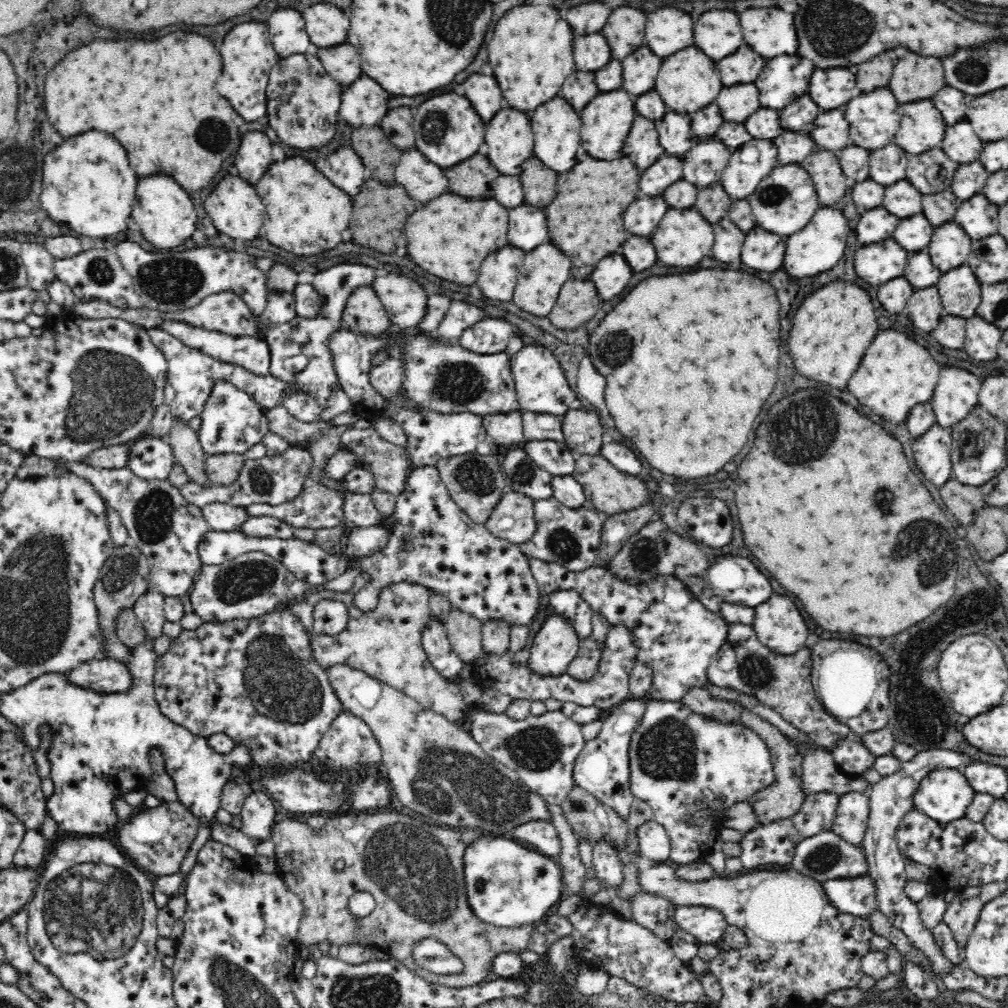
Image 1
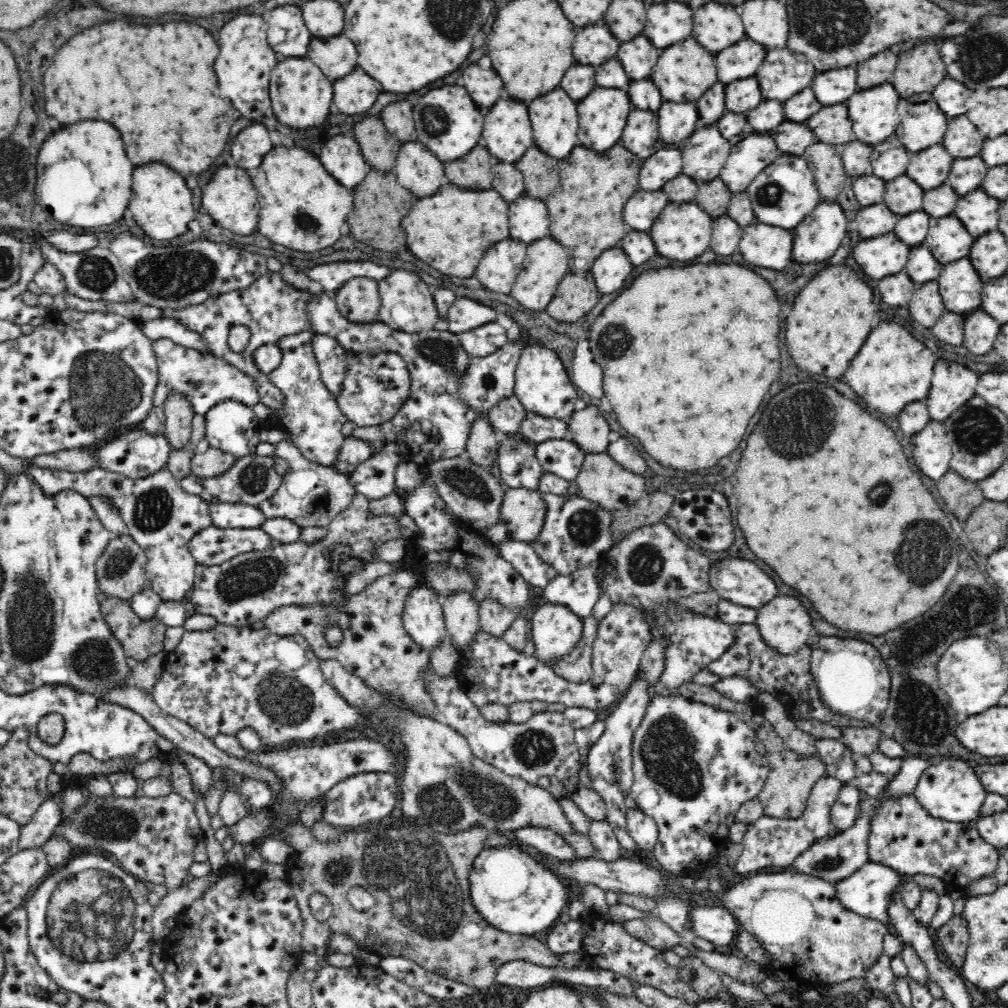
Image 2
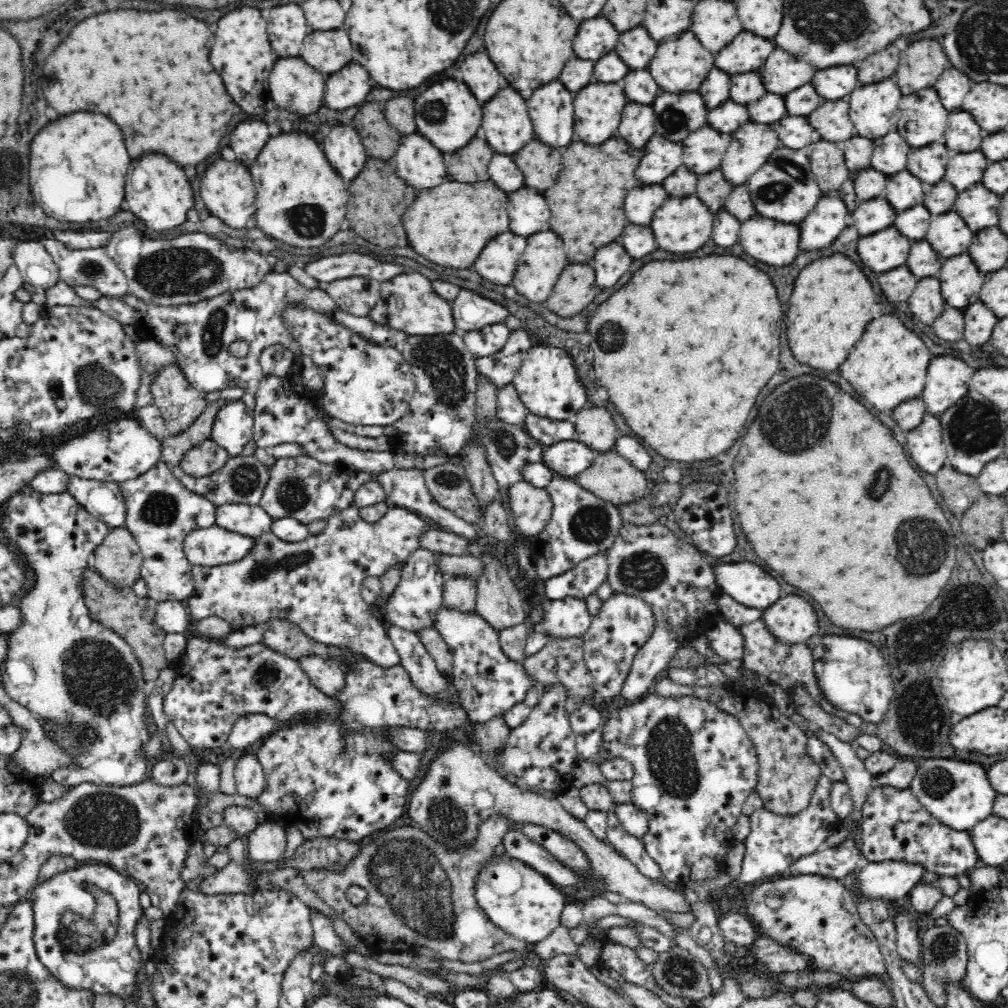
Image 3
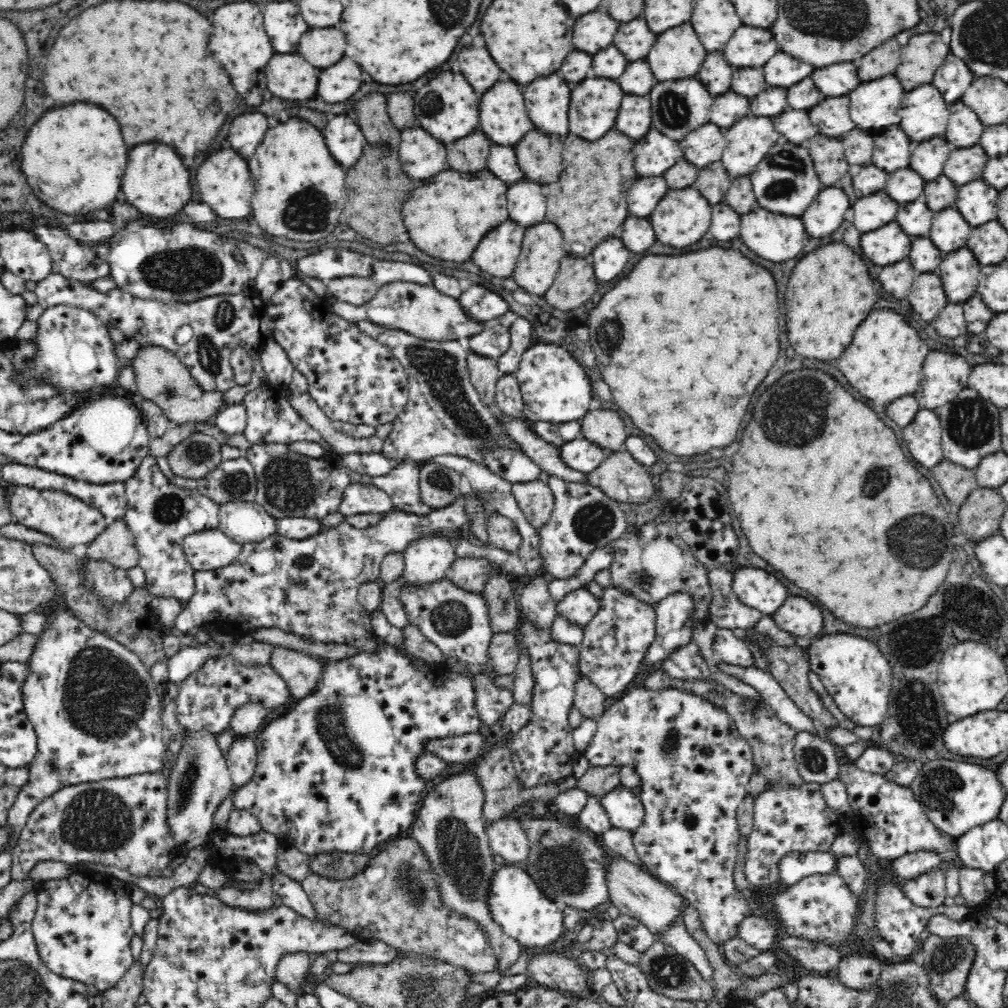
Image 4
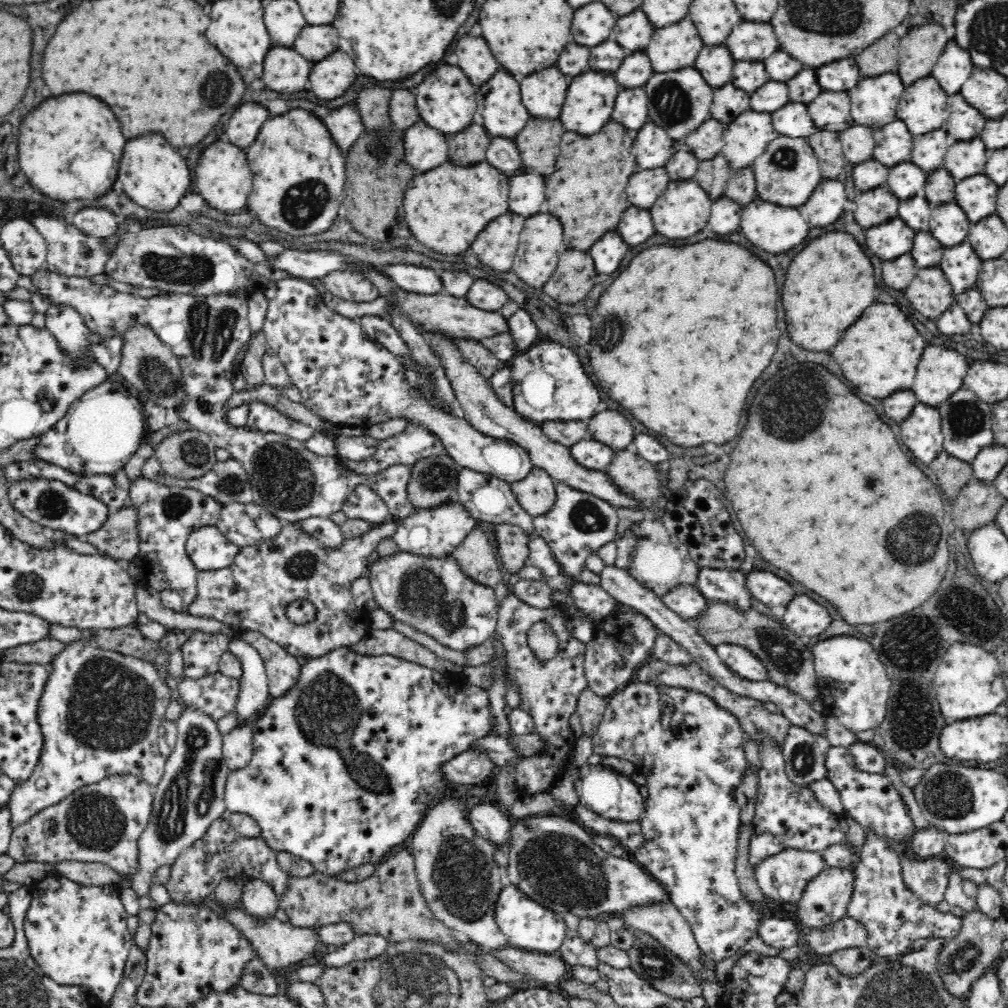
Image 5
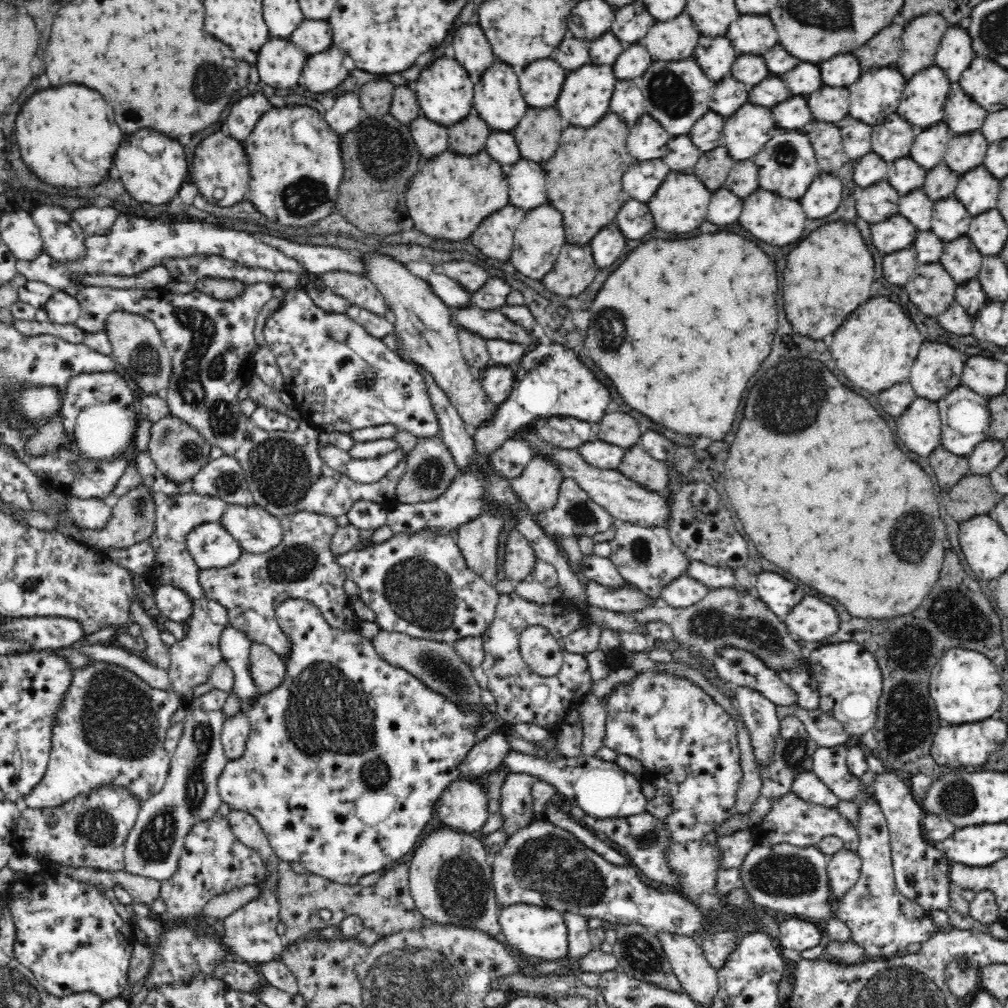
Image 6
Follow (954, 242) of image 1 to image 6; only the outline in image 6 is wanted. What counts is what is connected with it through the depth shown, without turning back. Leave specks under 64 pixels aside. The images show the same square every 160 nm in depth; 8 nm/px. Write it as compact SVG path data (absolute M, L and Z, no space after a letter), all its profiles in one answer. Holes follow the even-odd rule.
M957 198L938 200L932 214L932 232L942 240L960 238L968 232L970 214Z

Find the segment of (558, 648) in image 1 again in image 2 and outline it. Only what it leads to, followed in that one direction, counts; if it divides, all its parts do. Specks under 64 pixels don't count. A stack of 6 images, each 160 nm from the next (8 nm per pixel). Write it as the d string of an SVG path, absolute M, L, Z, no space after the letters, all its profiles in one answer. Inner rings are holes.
M546 603L540 606L530 622L536 657L544 664L569 654L581 639L584 620L568 606Z

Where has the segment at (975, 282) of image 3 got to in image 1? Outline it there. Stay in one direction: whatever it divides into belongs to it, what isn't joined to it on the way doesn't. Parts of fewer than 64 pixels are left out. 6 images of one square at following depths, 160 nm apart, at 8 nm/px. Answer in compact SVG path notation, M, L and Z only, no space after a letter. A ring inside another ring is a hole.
M958 266L942 273L937 286L946 314L965 319L977 315L983 286L976 280L970 266Z

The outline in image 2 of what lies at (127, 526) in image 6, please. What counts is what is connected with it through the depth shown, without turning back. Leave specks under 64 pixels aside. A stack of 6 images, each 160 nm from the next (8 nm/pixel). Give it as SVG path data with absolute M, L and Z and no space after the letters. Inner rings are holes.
M113 536L96 560L100 596L131 600L145 588L147 556L130 536Z

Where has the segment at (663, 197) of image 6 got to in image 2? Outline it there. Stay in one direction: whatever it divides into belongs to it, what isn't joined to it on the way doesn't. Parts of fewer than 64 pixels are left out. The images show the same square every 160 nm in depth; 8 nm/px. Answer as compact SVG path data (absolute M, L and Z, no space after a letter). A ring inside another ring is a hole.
M696 202L694 204L674 203L668 204L654 226L650 228L650 236L658 248L658 254L672 258L672 260L692 260L700 254L704 254L710 246L710 236L712 236L712 218Z

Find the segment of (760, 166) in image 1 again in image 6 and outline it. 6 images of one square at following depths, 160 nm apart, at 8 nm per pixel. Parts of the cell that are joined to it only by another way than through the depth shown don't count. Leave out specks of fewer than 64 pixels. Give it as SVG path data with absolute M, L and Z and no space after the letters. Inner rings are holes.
M744 104L725 118L722 144L735 161L753 158L766 144L774 126L770 108Z

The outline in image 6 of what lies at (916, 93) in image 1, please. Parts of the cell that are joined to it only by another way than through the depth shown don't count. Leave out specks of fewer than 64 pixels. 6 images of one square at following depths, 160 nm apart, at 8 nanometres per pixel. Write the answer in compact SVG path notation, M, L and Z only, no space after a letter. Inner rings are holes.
M924 14L908 22L902 34L902 50L896 64L906 80L934 64L934 56L946 28L948 24L940 14Z

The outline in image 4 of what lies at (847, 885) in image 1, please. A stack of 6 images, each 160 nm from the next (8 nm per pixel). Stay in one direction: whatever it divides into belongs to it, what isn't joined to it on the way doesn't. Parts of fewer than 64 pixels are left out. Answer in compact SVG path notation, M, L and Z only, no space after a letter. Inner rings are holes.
M916 850L916 852L908 852L908 854L894 859L892 874L903 884L904 880L908 880L912 876L922 875L938 866L943 867L944 860L937 852Z

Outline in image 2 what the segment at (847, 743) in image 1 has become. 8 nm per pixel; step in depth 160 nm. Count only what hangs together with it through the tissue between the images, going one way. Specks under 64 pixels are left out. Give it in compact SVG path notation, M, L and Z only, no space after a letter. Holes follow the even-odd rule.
M816 740L814 747L818 757L825 764L828 777L841 780L844 784L852 781L859 774L855 768L856 754L844 743L837 740Z

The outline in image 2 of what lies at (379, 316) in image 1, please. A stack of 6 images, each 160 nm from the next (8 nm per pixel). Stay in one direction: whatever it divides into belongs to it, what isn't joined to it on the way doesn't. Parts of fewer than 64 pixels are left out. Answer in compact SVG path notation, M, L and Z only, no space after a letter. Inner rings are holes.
M356 276L348 282L338 286L332 294L338 310L348 320L366 323L377 320L381 300L379 295L379 282Z

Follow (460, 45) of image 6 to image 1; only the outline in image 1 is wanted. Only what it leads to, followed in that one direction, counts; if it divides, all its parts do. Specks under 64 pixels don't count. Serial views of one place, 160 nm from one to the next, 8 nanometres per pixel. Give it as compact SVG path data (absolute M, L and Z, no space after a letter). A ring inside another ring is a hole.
M472 74L466 78L464 86L466 86L466 96L470 98L472 106L482 116L484 122L488 122L502 108L502 92L494 76Z

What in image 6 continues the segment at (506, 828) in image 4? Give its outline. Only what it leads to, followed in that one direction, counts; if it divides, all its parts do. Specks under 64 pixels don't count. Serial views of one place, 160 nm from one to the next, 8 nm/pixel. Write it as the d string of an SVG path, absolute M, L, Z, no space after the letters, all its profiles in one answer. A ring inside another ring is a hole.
M460 776L456 780L452 780L448 784L448 788L442 790L442 794L436 798L436 804L432 806L432 818L438 820L440 827L448 827L461 832L469 832L473 834L476 830L480 830L488 818L488 805L486 793L482 789L482 785L474 782L465 776Z

